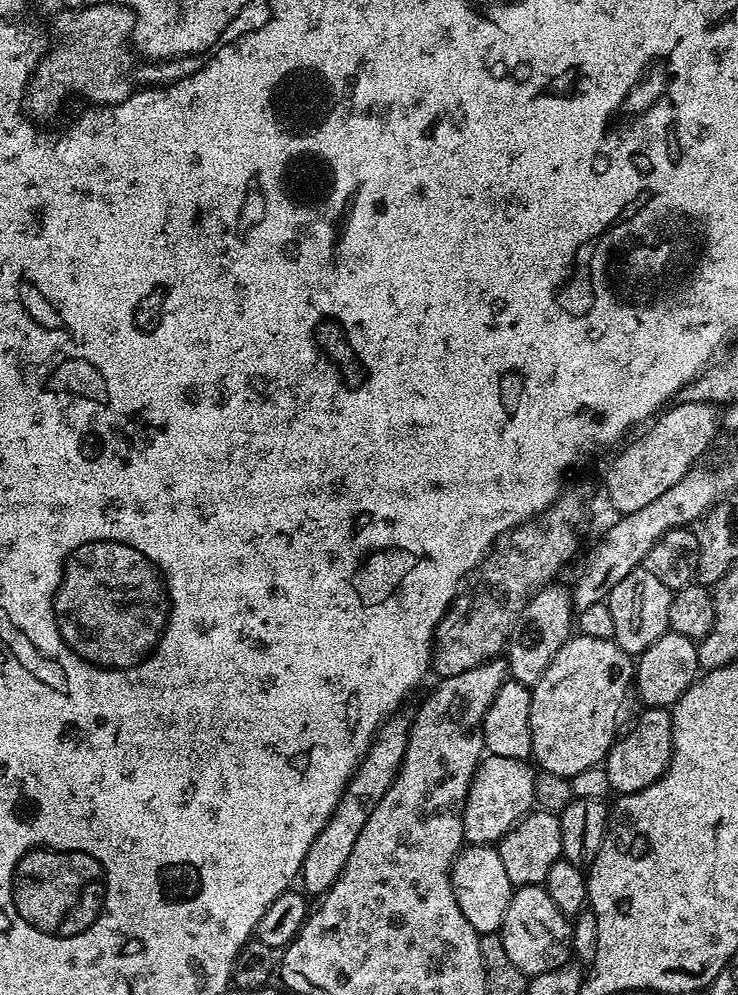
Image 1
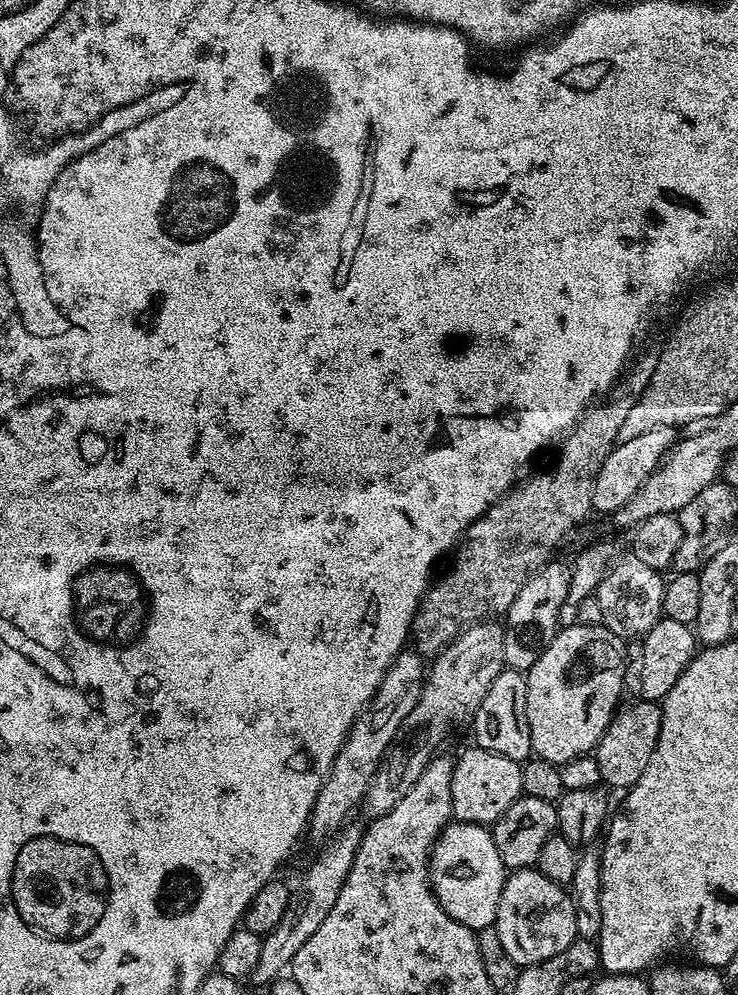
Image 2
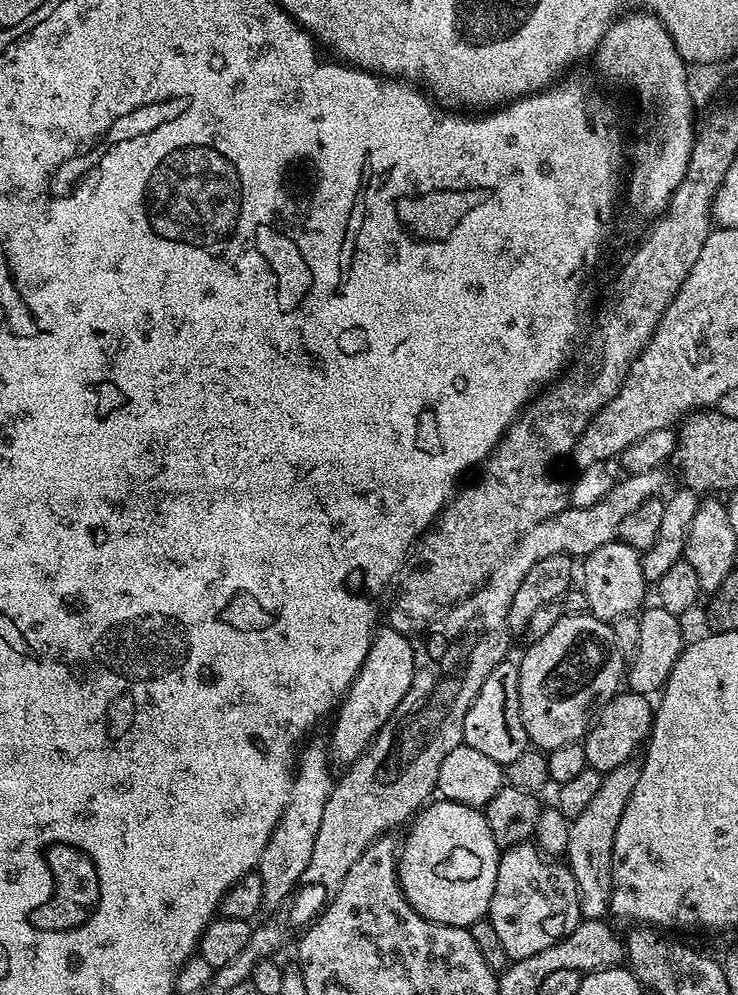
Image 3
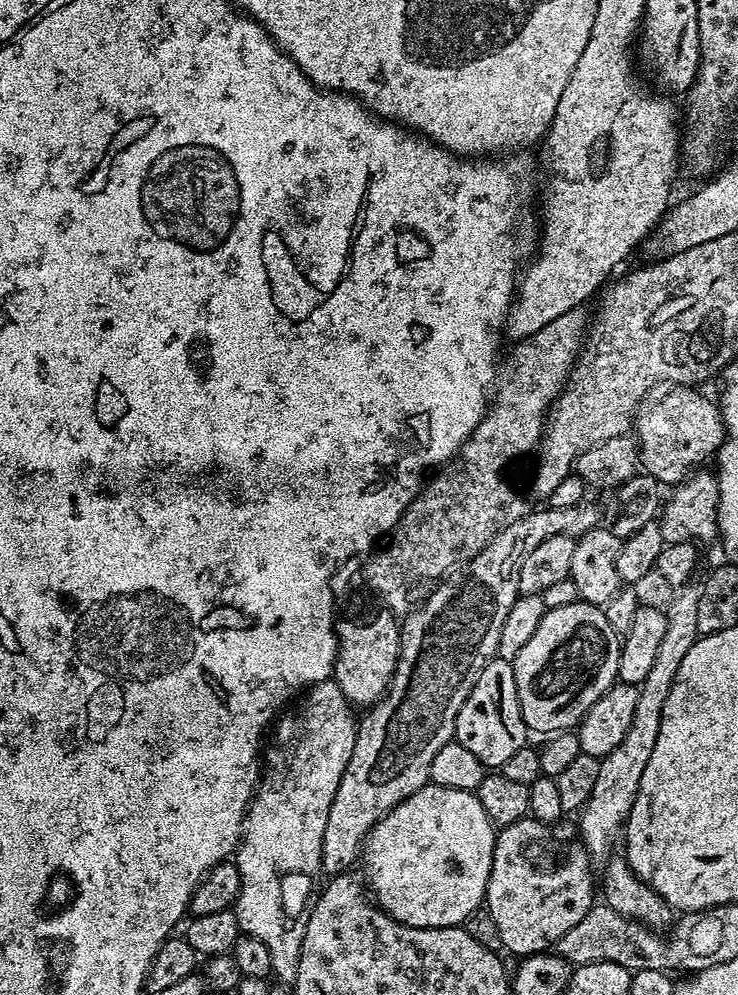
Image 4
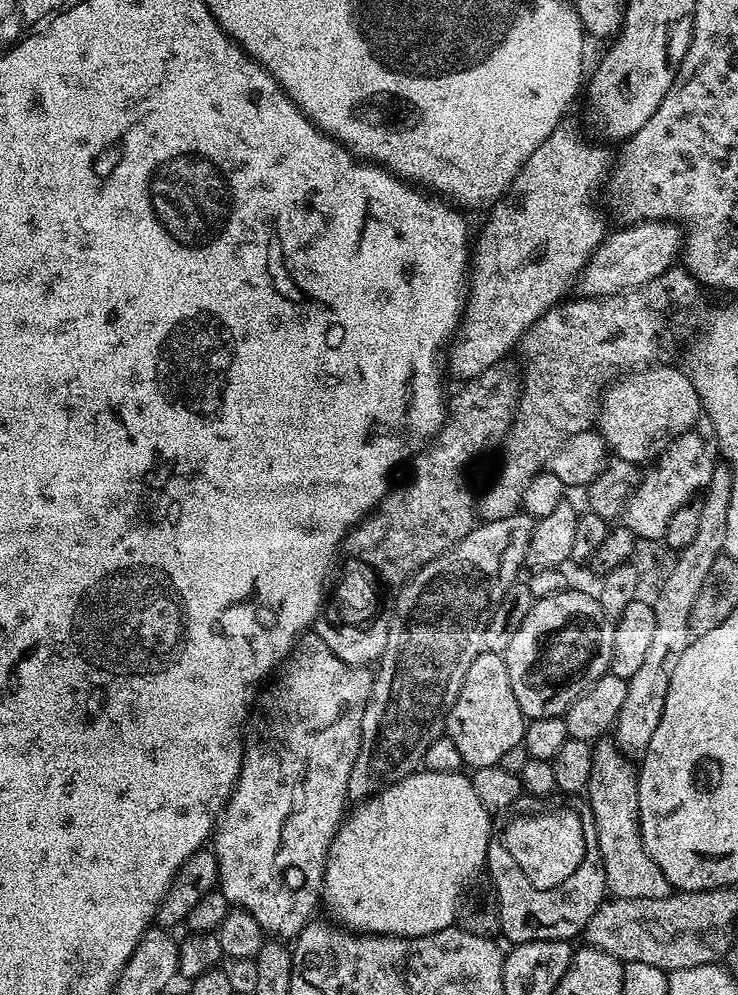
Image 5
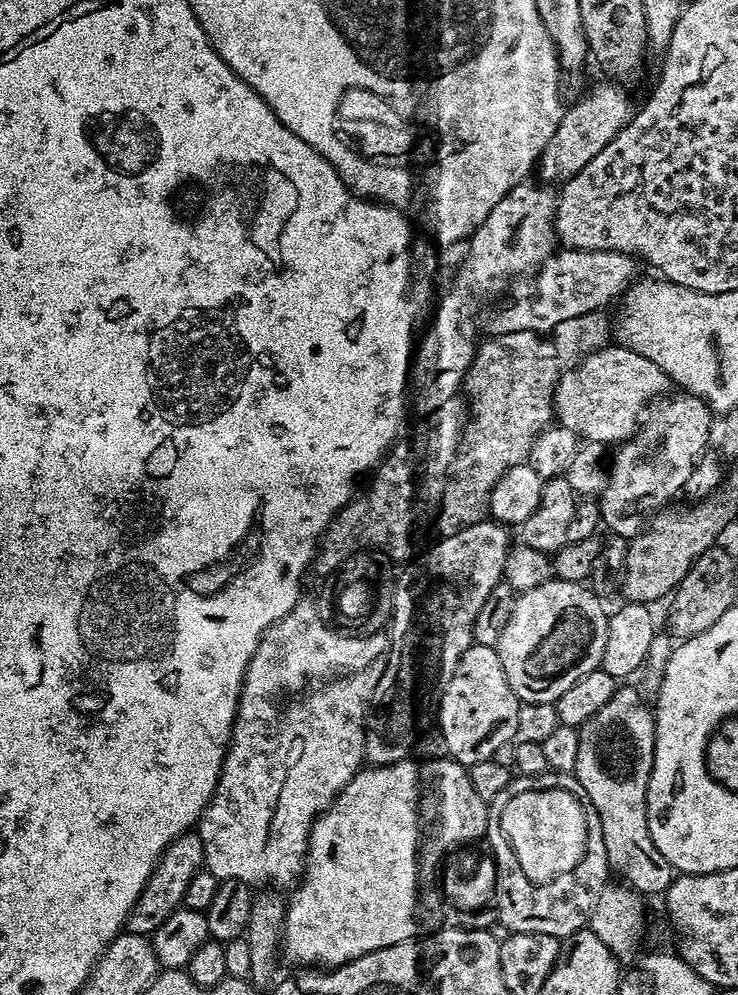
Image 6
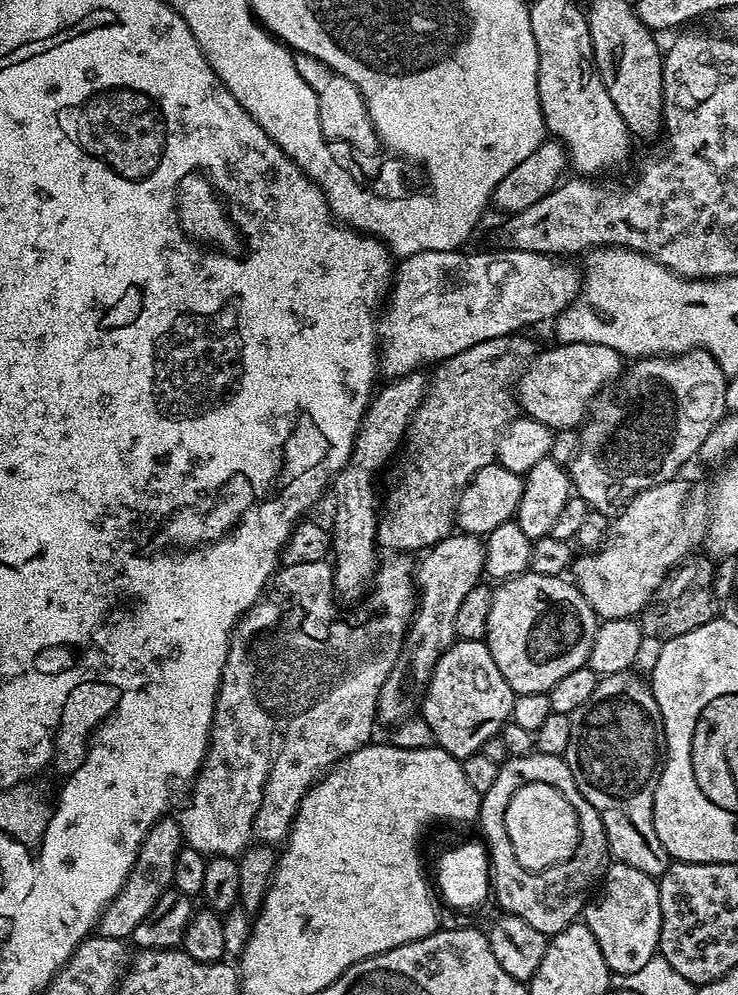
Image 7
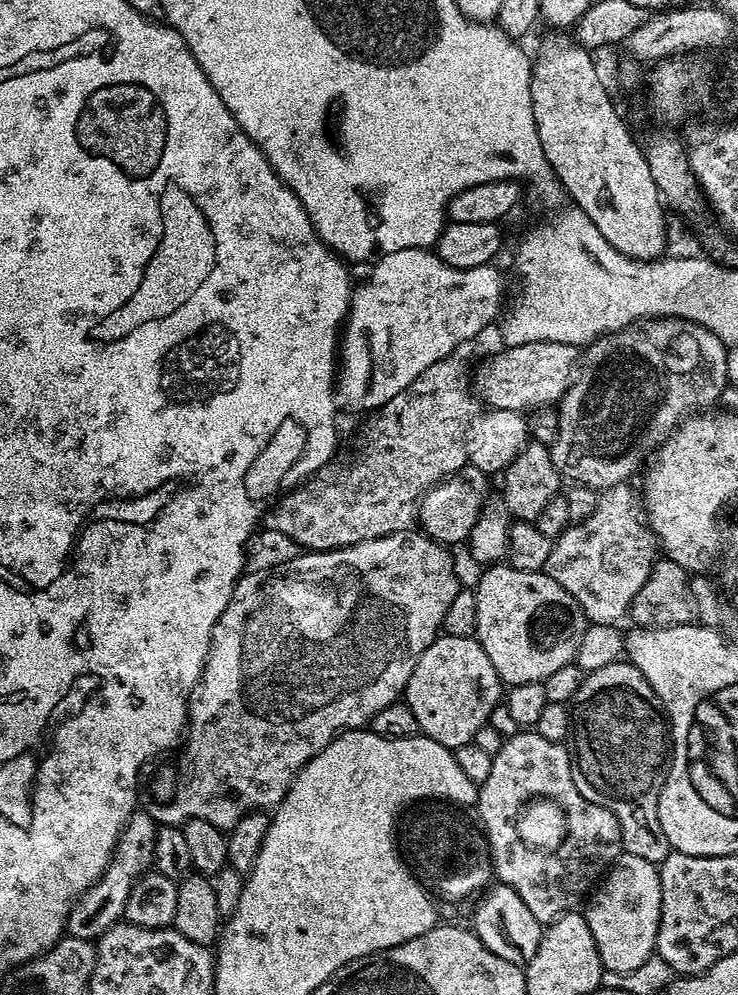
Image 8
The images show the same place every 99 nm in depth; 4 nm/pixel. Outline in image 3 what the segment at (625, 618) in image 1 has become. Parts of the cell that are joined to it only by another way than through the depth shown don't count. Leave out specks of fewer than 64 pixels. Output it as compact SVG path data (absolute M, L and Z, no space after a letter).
M620 539L598 546L588 556L583 557L584 581L582 587L586 594L588 612L600 620L613 622L623 616L636 616L645 607L644 595L649 595L650 584L640 569L641 553L626 546Z

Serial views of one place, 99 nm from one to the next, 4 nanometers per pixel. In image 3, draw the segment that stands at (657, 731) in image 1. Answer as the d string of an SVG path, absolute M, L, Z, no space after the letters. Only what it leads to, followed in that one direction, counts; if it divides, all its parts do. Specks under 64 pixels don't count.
M627 690L617 692L595 713L582 741L588 767L603 774L633 759L645 747L648 735L652 732L653 715L654 704L649 697Z

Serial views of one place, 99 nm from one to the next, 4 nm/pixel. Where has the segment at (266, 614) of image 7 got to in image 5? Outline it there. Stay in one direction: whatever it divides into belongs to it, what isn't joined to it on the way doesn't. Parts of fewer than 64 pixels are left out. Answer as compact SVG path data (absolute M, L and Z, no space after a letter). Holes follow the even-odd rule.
M312 635L297 640L291 657L279 665L274 679L267 685L268 692L266 688L259 693L258 703L246 725L244 757L236 785L210 837L210 850L218 862L219 892L229 905L245 908L269 937L284 942L295 941L296 935L313 919L316 904L318 908L321 903L324 859L346 815L344 803L350 800L350 770L354 770L358 758L362 714L374 679L371 667L342 662L342 658L332 653L327 639L319 640ZM287 872L300 875L297 888L288 888L284 881Z

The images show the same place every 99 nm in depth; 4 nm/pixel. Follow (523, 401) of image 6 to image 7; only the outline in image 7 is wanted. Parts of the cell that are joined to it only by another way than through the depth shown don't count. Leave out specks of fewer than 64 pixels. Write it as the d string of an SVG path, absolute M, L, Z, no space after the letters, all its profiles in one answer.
M513 334L490 338L435 365L436 377L433 380L431 377L406 436L408 457L404 460L404 468L397 470L396 481L388 497L382 500L382 515L376 532L376 543L381 549L389 548L392 554L420 554L453 535L456 500L478 470L496 460L500 436L518 415L518 396L514 391L518 374L524 371L528 361L538 351L537 345L532 345L526 337L524 334Z

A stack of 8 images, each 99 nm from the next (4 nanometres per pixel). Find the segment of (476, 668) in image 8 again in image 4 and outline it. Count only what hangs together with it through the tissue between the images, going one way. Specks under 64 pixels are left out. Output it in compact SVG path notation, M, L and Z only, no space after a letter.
M491 660L478 674L478 682L474 682L474 690L470 690L470 698L462 702L462 710L458 710L456 719L455 743L466 746L478 762L484 764L485 769L499 770L517 750L522 750L529 743L530 733L524 724L522 710L518 706L518 686L514 682L514 670L510 660Z

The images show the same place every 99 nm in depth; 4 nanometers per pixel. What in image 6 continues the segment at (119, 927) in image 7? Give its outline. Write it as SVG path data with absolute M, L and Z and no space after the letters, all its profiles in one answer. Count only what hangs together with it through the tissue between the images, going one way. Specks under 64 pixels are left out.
M199 831L184 832L161 854L159 862L154 866L138 902L130 910L127 931L151 937L158 930L158 926L162 926L162 922L166 922L166 918L170 918L170 914L174 914L183 905L186 886L190 886L190 878L194 878L194 874L201 871L203 863L204 847Z

